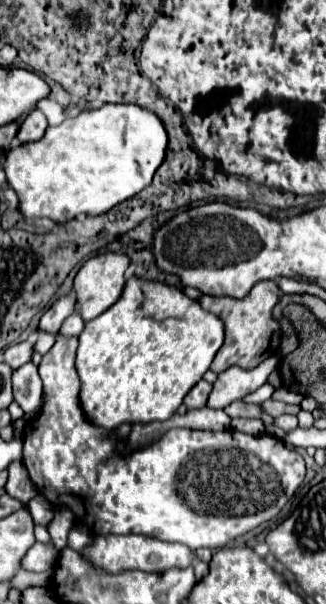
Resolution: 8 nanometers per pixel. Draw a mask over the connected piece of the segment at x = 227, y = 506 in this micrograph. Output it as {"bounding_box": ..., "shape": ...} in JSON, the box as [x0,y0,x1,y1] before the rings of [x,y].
{"bounding_box":[22,335,306,549],"shape":[[[56,335],[56,343],[48,355],[44,355],[38,373],[44,383],[46,403],[38,417],[30,419],[24,429],[24,457],[22,463],[30,473],[38,491],[50,491],[50,503],[54,507],[66,507],[74,513],[74,519],[88,527],[94,535],[146,535],[160,541],[182,543],[190,549],[220,549],[232,539],[252,531],[276,517],[294,491],[300,487],[306,467],[300,453],[288,449],[284,441],[268,433],[254,437],[240,431],[192,431],[170,429],[158,443],[132,453],[118,453],[120,437],[114,437],[110,429],[98,429],[86,421],[86,413],[78,405],[78,371],[74,369],[78,339],[64,339]]]}

